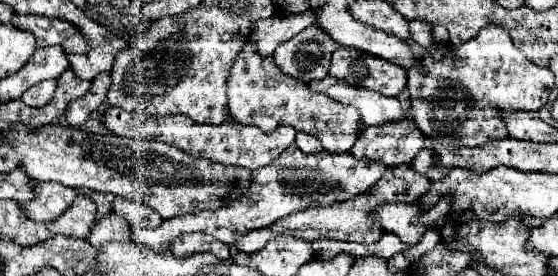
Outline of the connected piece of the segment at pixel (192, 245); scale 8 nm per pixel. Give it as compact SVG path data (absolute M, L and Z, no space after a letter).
M292 143L270 165L252 171L252 185L246 195L228 203L226 207L216 209L216 211L187 213L172 219L164 219L152 231L130 228L130 234L134 239L138 239L140 243L144 243L146 247L152 247L152 249L170 249L171 245L170 250L177 257L208 251L216 257L228 259L230 257L228 245L234 243L234 233L262 229L262 227L272 225L274 221L278 221L290 213L298 213L310 205L332 205L338 201L346 201L358 193L364 193L368 189L368 167L370 165L366 161L356 161L356 157L350 157L350 153L340 155L340 153L320 151L320 153L308 155L308 153L302 153Z

